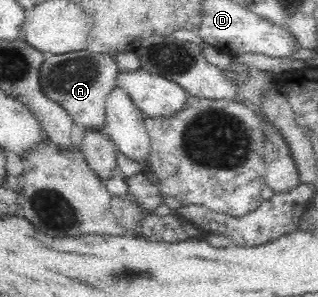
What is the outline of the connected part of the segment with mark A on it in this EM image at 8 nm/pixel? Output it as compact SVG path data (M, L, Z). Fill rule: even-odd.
M88 50L44 55L39 68L42 92L50 100L62 106L76 124L101 132L101 126L106 120L107 96L115 87L115 80L120 72L115 55L91 53Z

